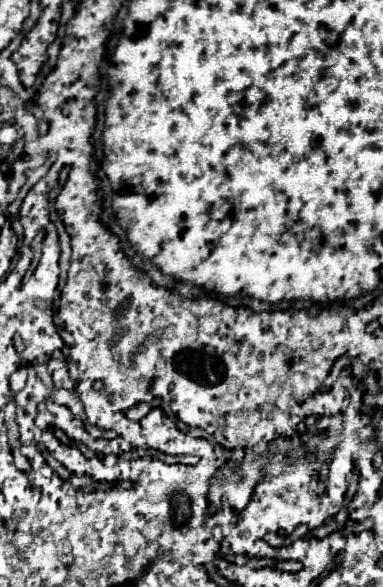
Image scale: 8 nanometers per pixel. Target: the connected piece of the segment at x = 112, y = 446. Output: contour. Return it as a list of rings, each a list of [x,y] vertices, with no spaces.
[[[115,438],[113,440],[102,440],[101,444],[100,440],[94,440],[91,448],[98,454],[100,457],[109,455],[109,454],[119,454],[120,452],[120,445],[122,443],[122,438]]]

